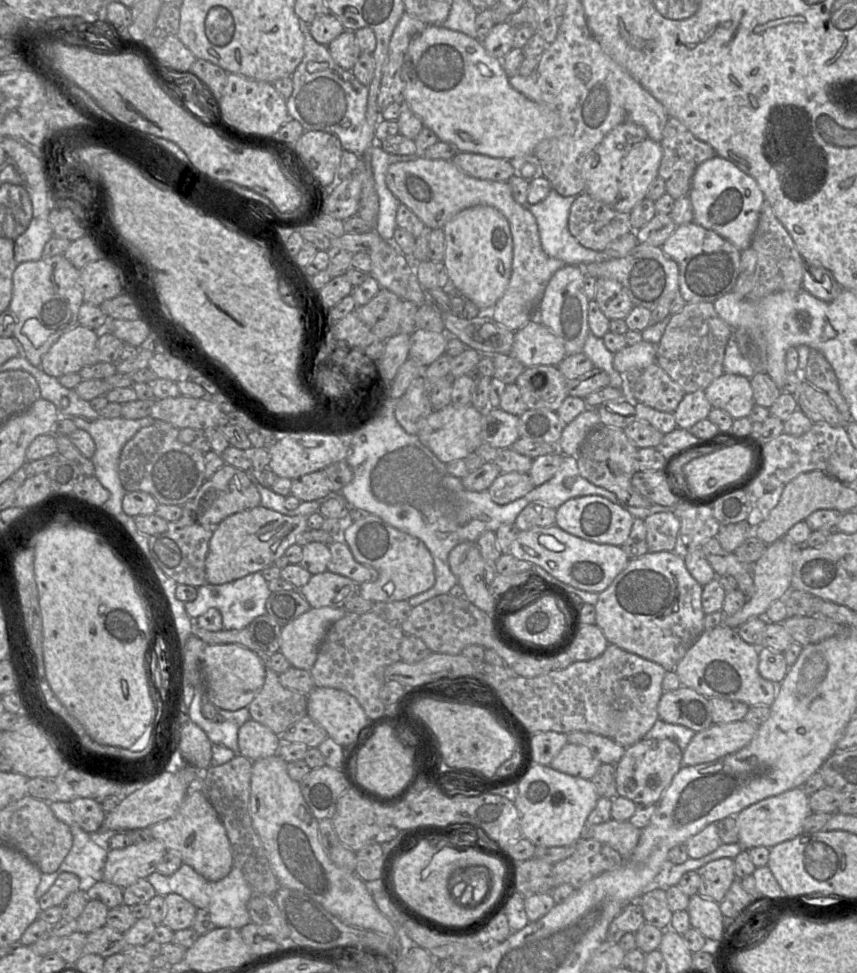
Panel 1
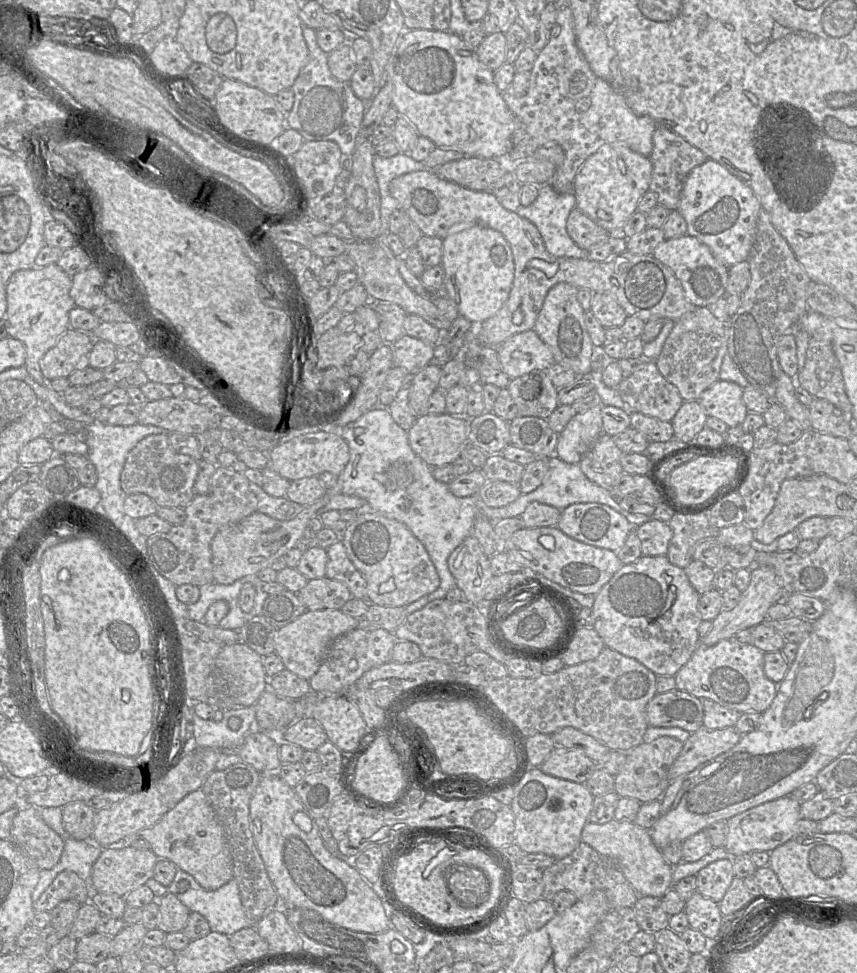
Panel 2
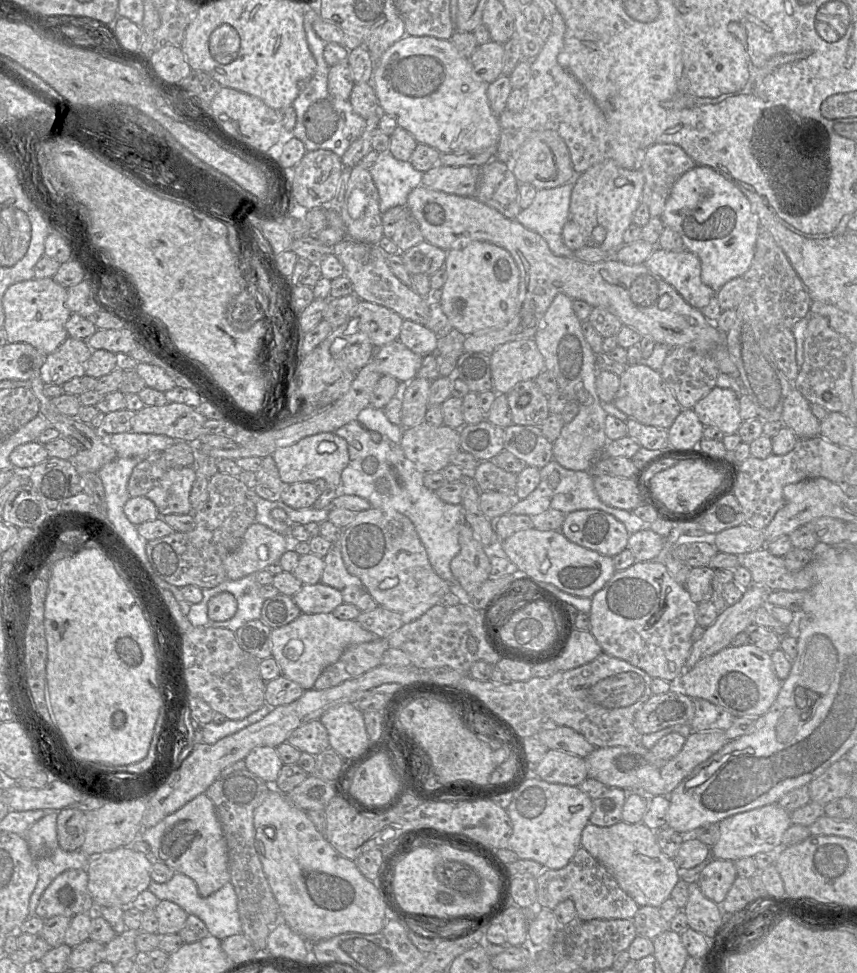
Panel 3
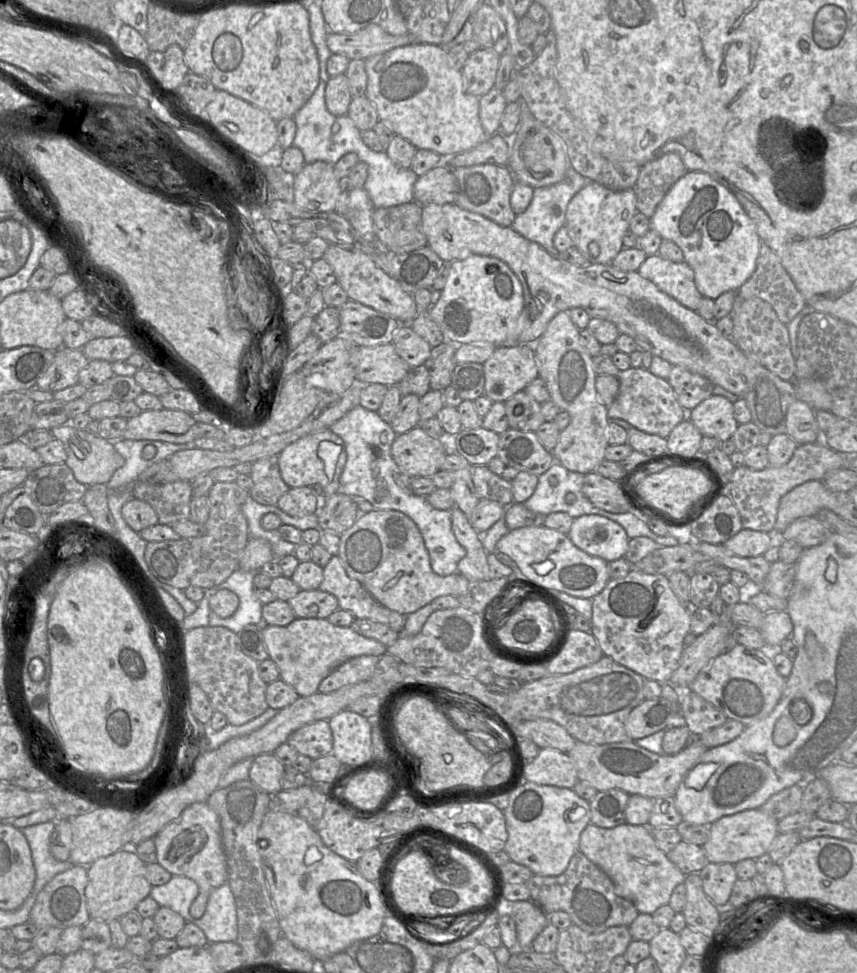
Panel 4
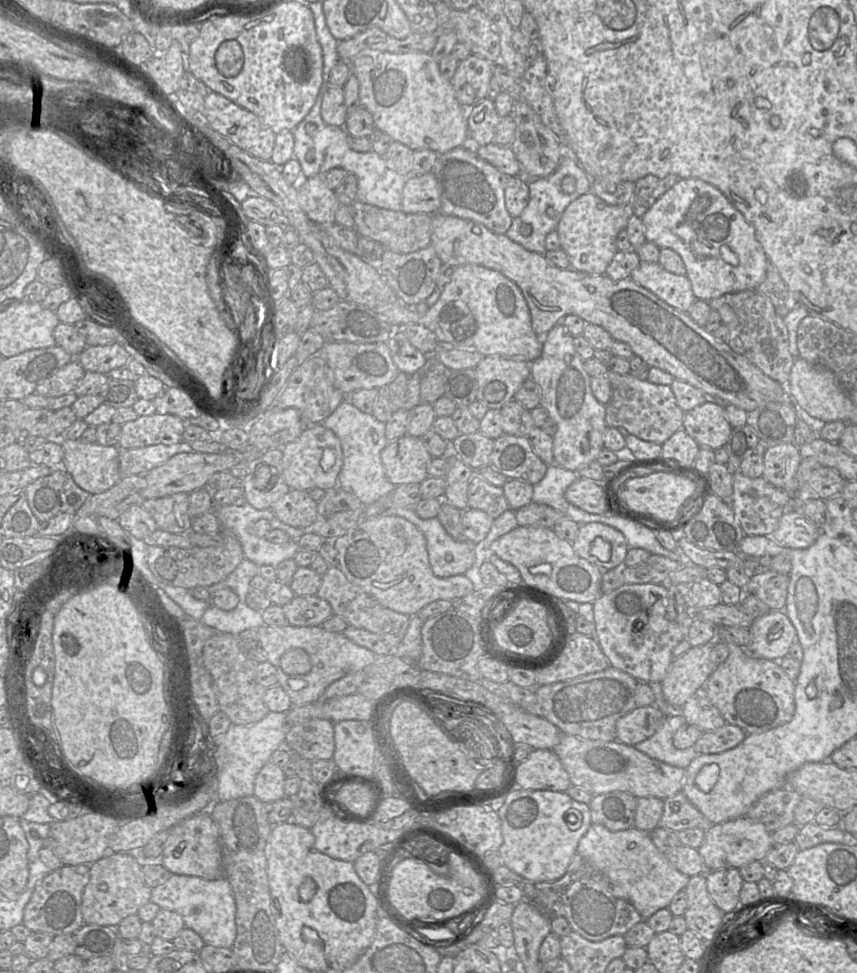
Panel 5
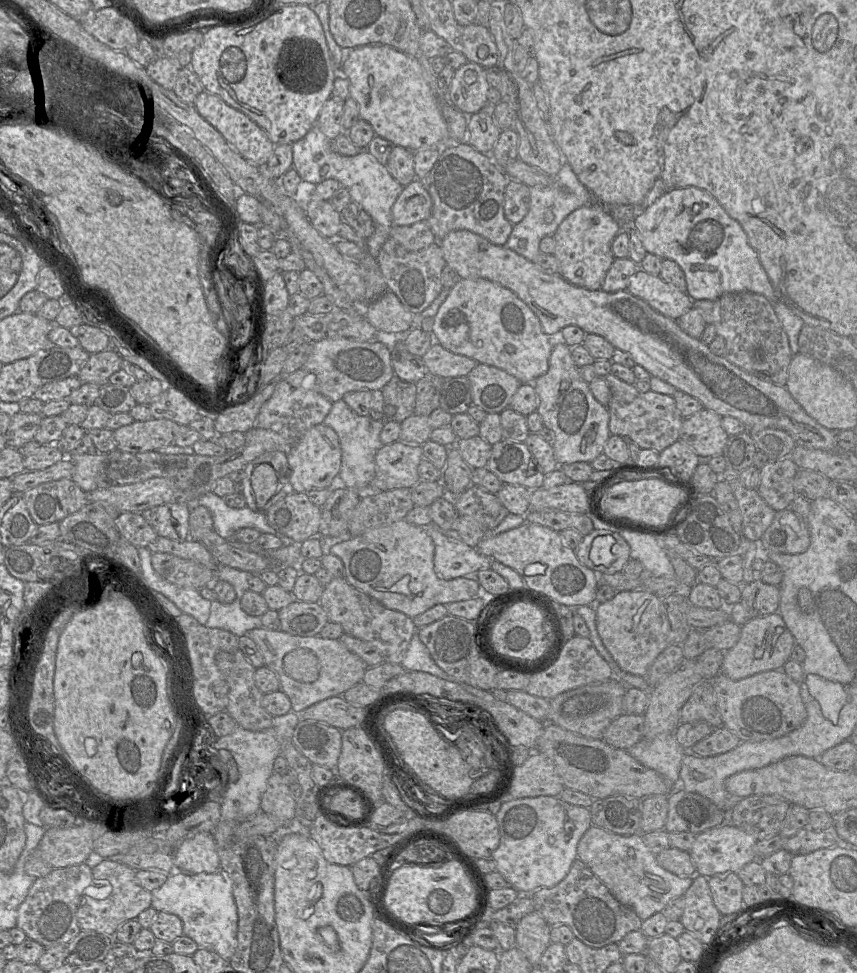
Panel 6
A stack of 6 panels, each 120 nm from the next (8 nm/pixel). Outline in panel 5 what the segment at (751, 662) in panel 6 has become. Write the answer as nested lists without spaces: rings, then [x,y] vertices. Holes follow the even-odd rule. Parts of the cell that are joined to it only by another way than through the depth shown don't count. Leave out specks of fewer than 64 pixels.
[[[770,610],[748,628],[750,641],[742,647],[753,658],[779,661],[796,641],[796,630],[784,610]]]

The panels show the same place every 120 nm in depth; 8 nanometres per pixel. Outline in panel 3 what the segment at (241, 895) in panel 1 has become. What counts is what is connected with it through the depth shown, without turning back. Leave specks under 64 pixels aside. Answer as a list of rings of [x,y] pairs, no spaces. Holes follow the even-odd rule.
[[[175,873],[173,878],[166,883],[152,881],[148,890],[160,901],[171,901],[183,908],[188,915],[199,917],[206,925],[209,934],[219,940],[224,940],[229,936],[242,933],[237,895],[230,881],[210,896],[202,897],[198,892],[196,883],[190,877],[182,873]]]

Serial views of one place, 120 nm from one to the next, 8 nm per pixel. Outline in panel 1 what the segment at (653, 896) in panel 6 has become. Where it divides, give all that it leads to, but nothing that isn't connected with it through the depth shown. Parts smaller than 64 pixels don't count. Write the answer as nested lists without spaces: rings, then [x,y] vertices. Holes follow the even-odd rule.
[[[611,818],[604,823],[587,825],[586,819],[586,830],[582,837],[591,837],[608,844],[625,860],[631,856],[640,834],[641,829],[635,827],[630,821],[616,821]]]

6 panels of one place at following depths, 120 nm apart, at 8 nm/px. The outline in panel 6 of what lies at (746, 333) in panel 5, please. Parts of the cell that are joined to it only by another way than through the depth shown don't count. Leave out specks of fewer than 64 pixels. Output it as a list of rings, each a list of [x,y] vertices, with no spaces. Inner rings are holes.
[[[753,292],[724,294],[715,300],[695,300],[693,307],[701,312],[707,324],[715,326],[717,335],[725,339],[724,357],[729,362],[765,381],[782,387],[786,386],[788,368],[793,355],[788,336],[774,311],[772,303],[766,297]]]

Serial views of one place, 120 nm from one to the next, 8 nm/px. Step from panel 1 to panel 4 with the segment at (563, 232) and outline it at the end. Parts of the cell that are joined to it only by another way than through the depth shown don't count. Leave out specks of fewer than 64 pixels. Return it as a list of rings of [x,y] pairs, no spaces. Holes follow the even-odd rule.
[[[568,159],[568,168],[566,170],[565,178],[562,181],[549,186],[534,188],[533,198],[529,206],[523,213],[516,215],[511,225],[511,228],[513,228],[513,230],[515,230],[517,233],[522,235],[526,239],[541,245],[551,255],[557,256],[558,250],[554,247],[553,244],[554,235],[563,225],[565,225],[565,215],[569,201],[587,182],[588,180],[585,177],[576,172],[572,166],[569,166],[569,159]],[[554,206],[559,207],[559,214],[555,214],[552,211]]]

